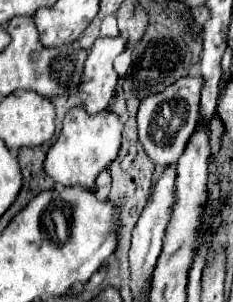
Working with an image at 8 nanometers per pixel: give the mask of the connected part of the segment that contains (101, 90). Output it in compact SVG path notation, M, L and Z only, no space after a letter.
M122 35L100 37L94 41L86 59L84 83L80 85L80 89L88 95L84 99L88 113L98 113L108 107L118 83L118 73L114 71L114 57L118 57L124 49L126 39Z

